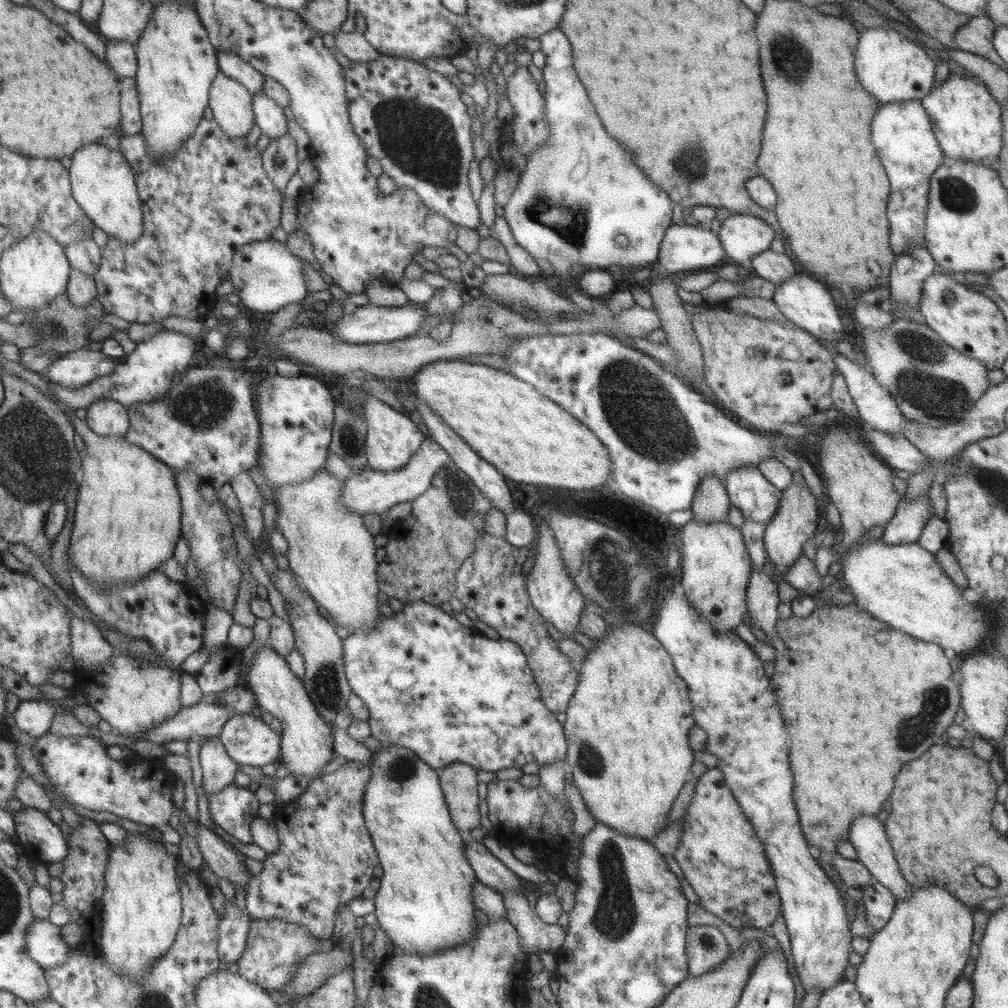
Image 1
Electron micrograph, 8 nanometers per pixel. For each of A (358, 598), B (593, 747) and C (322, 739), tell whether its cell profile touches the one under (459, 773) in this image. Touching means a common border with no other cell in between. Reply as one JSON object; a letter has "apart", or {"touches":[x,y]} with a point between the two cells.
{"A":"apart","B":"apart","C":"apart"}

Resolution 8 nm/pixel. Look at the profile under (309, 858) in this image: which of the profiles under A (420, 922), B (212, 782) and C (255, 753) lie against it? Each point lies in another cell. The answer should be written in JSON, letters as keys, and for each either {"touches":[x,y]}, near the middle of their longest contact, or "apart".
{"A":{"touches":[362,814]},"B":"apart","C":"apart"}

